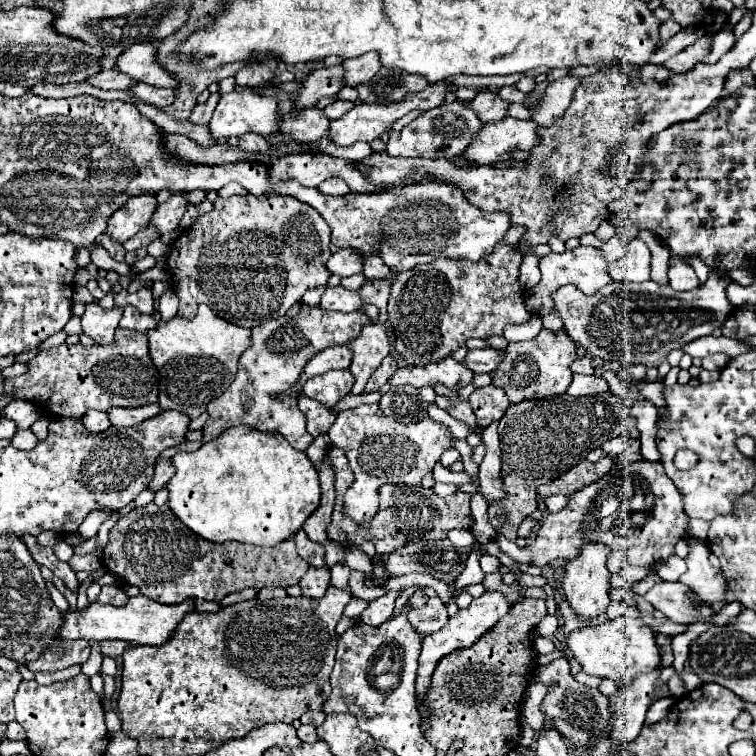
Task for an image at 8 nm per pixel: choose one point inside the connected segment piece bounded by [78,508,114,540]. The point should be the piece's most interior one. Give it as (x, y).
(88, 528)

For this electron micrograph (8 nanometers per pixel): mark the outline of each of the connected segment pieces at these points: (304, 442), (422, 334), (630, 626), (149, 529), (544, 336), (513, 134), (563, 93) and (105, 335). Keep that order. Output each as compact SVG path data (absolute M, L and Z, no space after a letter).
M298 302L282 318L252 328L252 344L238 360L238 374L234 382L208 406L210 418L204 424L204 442L220 436L230 426L246 424L262 432L278 432L296 450L306 450L312 442L312 436L306 430L304 414L296 406L296 396L290 396L290 388L314 354L328 346L352 342L368 322L370 318L362 310L346 314Z
M498 244L492 254L478 262L466 258L438 258L430 264L418 264L412 270L398 274L388 300L388 322L394 330L396 354L408 366L426 366L426 362L448 358L472 336L502 336L504 326L528 322L532 314L526 310L526 292L518 282L518 268L520 252L510 250L506 244Z
M618 616L600 626L586 626L566 634L566 646L572 650L572 656L582 666L582 670L600 678L620 682L618 688L624 688L634 674L648 672L660 666L660 654L654 642L656 640L650 626L646 626L640 618L626 616Z
M154 502L134 508L126 516L118 518L116 526L110 530L110 540L104 548L102 560L114 574L132 586L138 586L140 594L162 604L180 604L186 598L220 602L226 594L244 588L286 588L298 584L310 568L308 562L298 556L292 538L278 542L278 546L272 548L240 542L212 544L182 524L166 504L156 506Z
M542 328L534 340L510 342L504 352L506 354L500 368L492 372L492 384L504 388L510 404L562 394L572 382L570 362L574 362L578 354L576 354L576 344L570 342L570 336L564 330L550 332Z
M504 118L500 122L484 124L480 134L462 154L470 162L490 164L510 160L518 150L532 150L538 144L538 124L534 120Z
M564 76L560 80L550 82L550 86L544 92L544 98L540 104L532 106L534 108L534 120L540 126L554 126L554 122L558 118L562 118L562 114L568 110L574 90L578 88L578 76Z
M98 302L86 304L82 314L82 332L96 340L96 344L110 344L114 340L114 330L122 316L122 308L104 310Z

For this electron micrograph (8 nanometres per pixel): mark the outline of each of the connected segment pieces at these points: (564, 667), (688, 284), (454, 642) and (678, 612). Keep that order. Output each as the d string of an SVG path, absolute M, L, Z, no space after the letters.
M558 658L554 660L554 664L548 664L546 670L538 670L536 678L548 688L548 694L542 702L542 712L546 716L546 720L566 738L570 738L570 742L574 746L586 746L588 742L596 740L598 736L602 736L608 728L608 720L610 720L610 710L608 710L608 698L600 694L598 688L588 688L580 682L576 682L570 676L570 664L566 658Z
M674 256L668 262L668 278L670 278L670 286L680 292L694 290L700 284L694 270L686 262L682 262L680 258L674 258Z
M486 590L480 598L474 598L472 604L468 608L462 608L458 610L442 630L430 634L430 636L424 636L422 640L422 652L420 652L420 658L418 658L418 676L416 676L416 696L418 696L418 710L422 714L422 730L428 728L428 710L424 706L424 694L430 686L430 676L438 664L438 660L442 656L446 656L448 652L452 650L458 650L458 648L466 648L466 646L472 646L484 632L488 632L502 616L508 614L508 610L512 608L512 604L506 600L506 596L498 590Z
M664 580L664 582L654 584L644 594L644 600L648 600L656 610L664 612L664 616L668 620L678 622L678 624L692 624L692 622L704 620L708 616L714 616L714 612L706 604L702 604L700 616L696 616L690 606L690 600L684 596L686 590L688 590L688 586L682 582L666 582Z

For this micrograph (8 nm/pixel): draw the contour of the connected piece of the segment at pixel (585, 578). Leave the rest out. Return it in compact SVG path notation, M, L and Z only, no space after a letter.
M586 542L586 546L582 546L578 558L572 558L566 562L564 566L564 576L562 576L562 588L564 588L564 594L566 594L566 600L568 604L574 608L574 612L588 620L588 618L594 618L598 614L604 614L608 604L610 604L610 570L606 568L606 562L608 562L608 554L610 554L610 548L602 542Z

